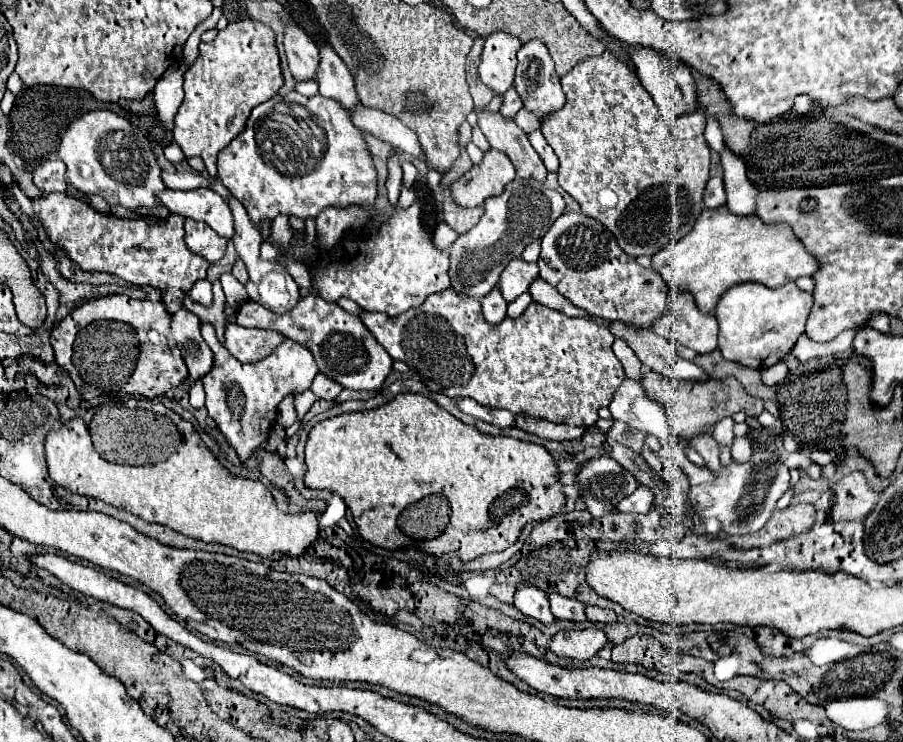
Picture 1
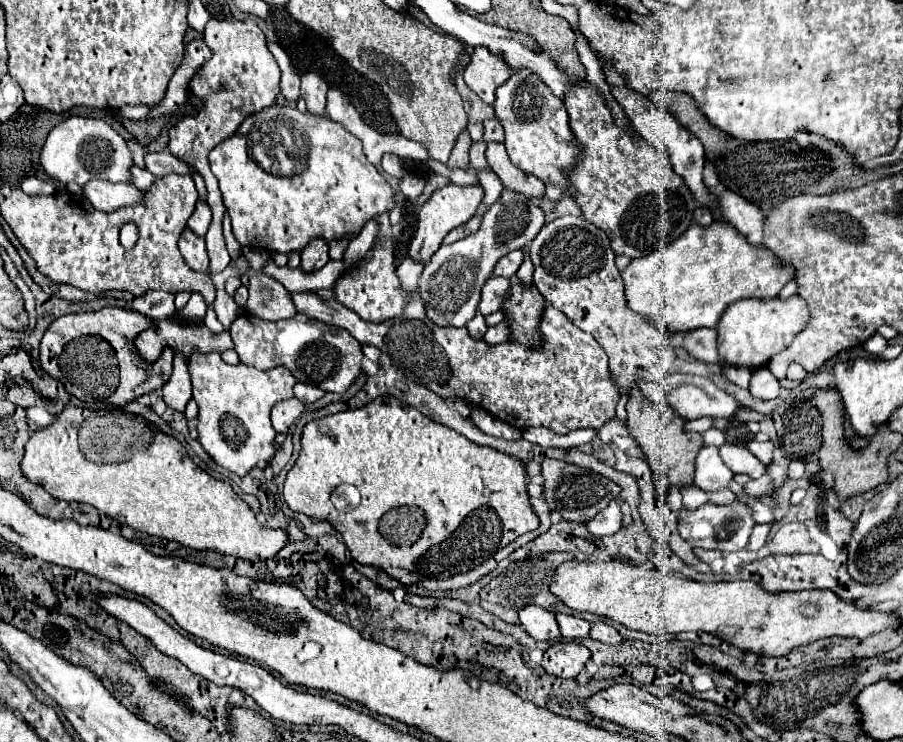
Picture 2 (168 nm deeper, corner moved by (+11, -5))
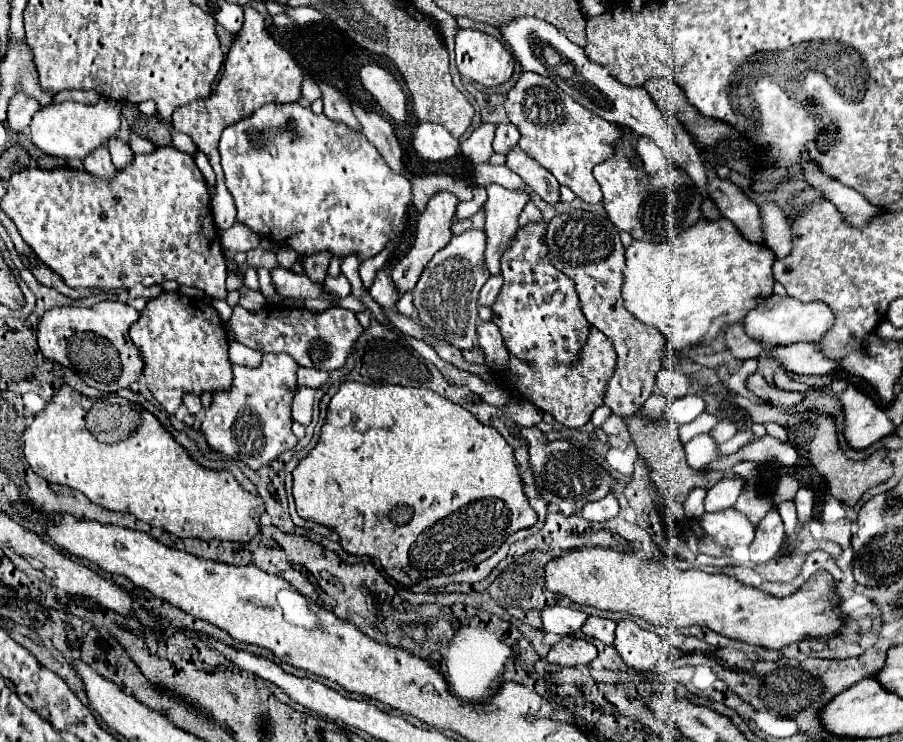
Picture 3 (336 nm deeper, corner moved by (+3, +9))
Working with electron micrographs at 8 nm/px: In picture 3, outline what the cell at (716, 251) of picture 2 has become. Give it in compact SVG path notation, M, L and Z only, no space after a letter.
M720 218L714 224L708 220L698 220L694 228L678 234L674 240L652 244L652 242L632 242L626 250L626 268L622 284L624 308L642 324L654 326L666 338L666 348L670 354L678 354L684 348L698 344L712 344L716 336L724 332L726 326L742 322L742 318L758 306L760 296L770 298L774 276L772 264L776 260L770 248L760 244L750 244L730 220Z

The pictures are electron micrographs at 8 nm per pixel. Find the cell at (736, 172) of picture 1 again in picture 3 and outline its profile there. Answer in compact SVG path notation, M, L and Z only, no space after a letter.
M764 202L760 212L768 248L776 254L776 258L786 258L792 252L792 228L788 218L774 202Z

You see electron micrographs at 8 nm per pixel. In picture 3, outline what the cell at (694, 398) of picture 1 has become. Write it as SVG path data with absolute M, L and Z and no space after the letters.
M628 416L624 418L626 426L628 426L628 432L630 432L630 438L636 446L636 452L638 456L644 460L646 468L648 468L648 478L652 480L658 496L666 502L684 502L690 494L690 490L694 488L712 488L718 480L722 480L724 477L729 477L726 472L700 472L700 470L692 470L688 464L686 464L686 456L682 452L682 442L678 438L678 428L674 426L658 426L654 424L652 420L648 418L642 418L642 416Z

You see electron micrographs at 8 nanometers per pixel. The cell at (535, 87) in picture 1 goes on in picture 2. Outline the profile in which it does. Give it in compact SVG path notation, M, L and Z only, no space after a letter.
M518 68L504 84L496 88L494 110L504 126L504 146L512 164L538 176L544 182L560 186L566 194L570 194L564 170L574 164L580 148L570 134L564 102L554 96L552 90L534 72Z

